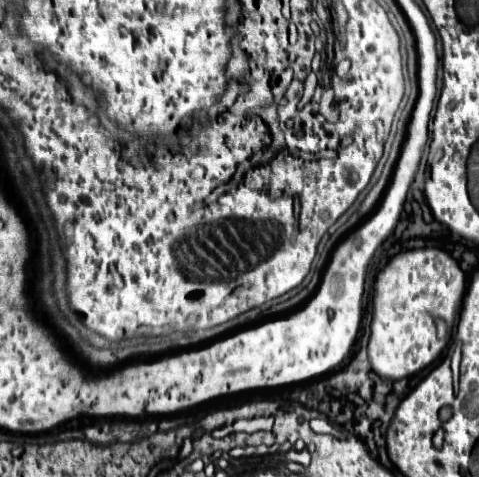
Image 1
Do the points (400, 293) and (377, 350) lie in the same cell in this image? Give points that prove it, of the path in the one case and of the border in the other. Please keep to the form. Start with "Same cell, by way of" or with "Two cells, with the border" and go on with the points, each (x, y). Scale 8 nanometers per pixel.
Same cell, by way of (388, 309), (391, 330)

